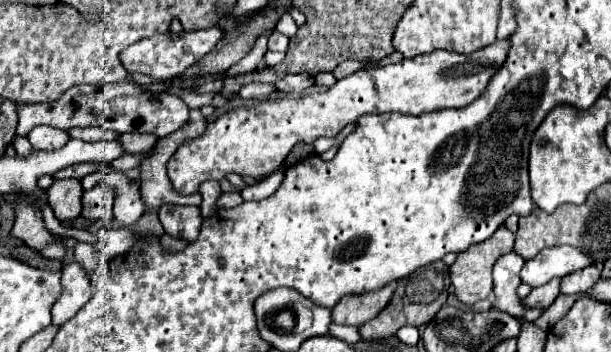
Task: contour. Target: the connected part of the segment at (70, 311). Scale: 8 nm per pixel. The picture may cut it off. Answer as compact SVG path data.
M77 262L63 268L63 280L69 280L67 288L53 306L53 324L57 326L63 326L67 320L71 320L93 294L93 286Z

